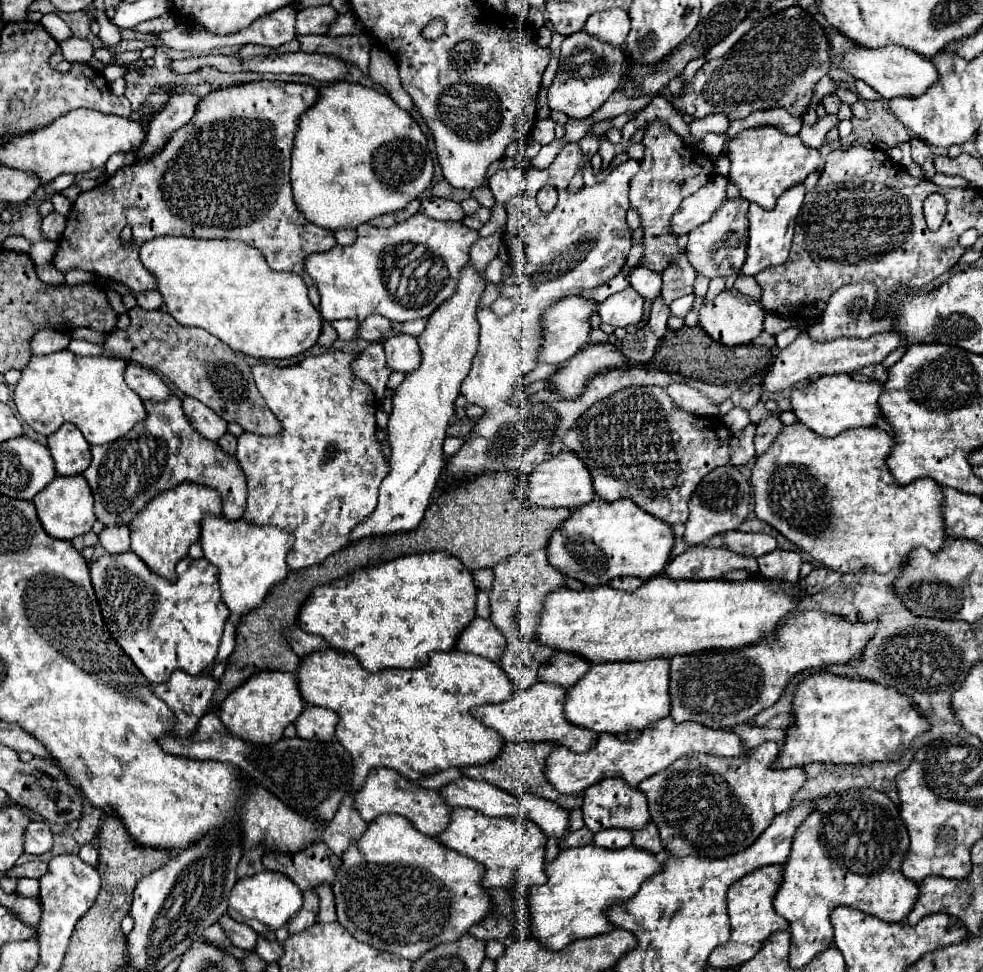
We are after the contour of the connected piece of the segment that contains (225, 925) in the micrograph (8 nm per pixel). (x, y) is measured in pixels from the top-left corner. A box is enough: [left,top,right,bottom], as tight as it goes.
[218,914,256,950]

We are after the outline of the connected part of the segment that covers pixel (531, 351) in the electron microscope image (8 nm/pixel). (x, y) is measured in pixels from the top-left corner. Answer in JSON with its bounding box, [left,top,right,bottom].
[444,142,640,482]

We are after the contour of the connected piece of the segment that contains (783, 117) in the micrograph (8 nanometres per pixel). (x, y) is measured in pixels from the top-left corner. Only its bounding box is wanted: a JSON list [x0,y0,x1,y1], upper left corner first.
[726,108,802,136]

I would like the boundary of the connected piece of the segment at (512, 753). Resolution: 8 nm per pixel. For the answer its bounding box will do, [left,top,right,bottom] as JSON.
[460,742,582,810]

